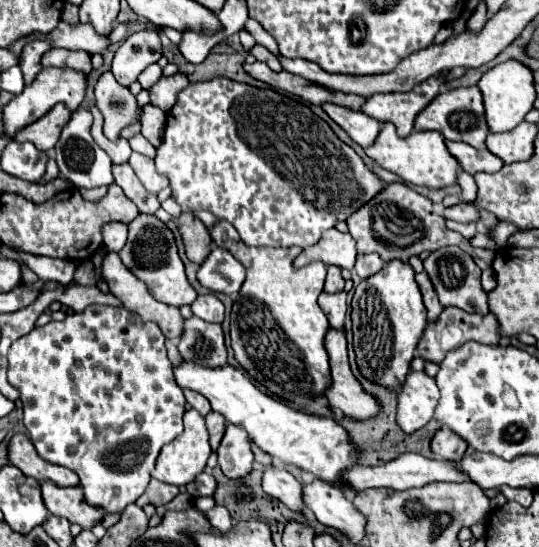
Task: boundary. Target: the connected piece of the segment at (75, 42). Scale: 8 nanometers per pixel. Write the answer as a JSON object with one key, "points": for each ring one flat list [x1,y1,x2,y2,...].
{"points":[[60,22,52,34,32,34,32,38,56,38,56,48,76,48,86,52,104,52,108,48,108,38,96,36,92,26,68,26,66,22]]}

